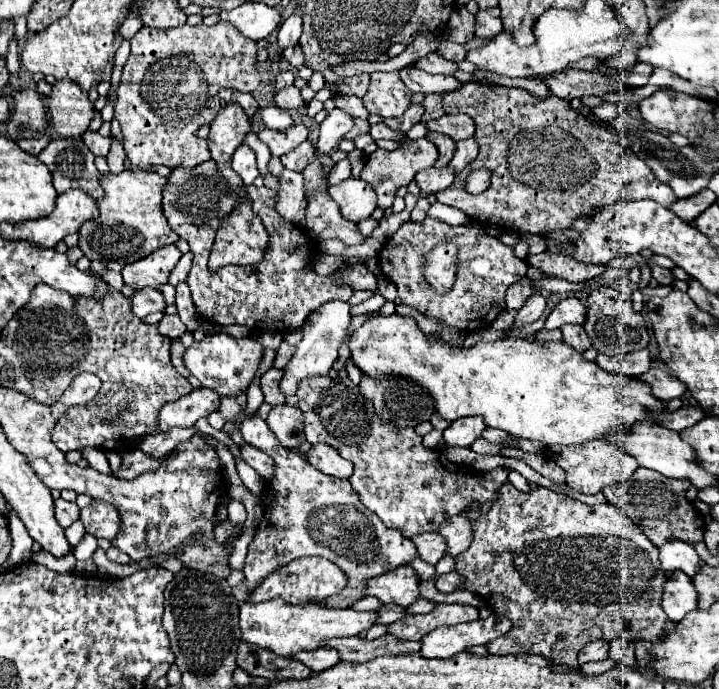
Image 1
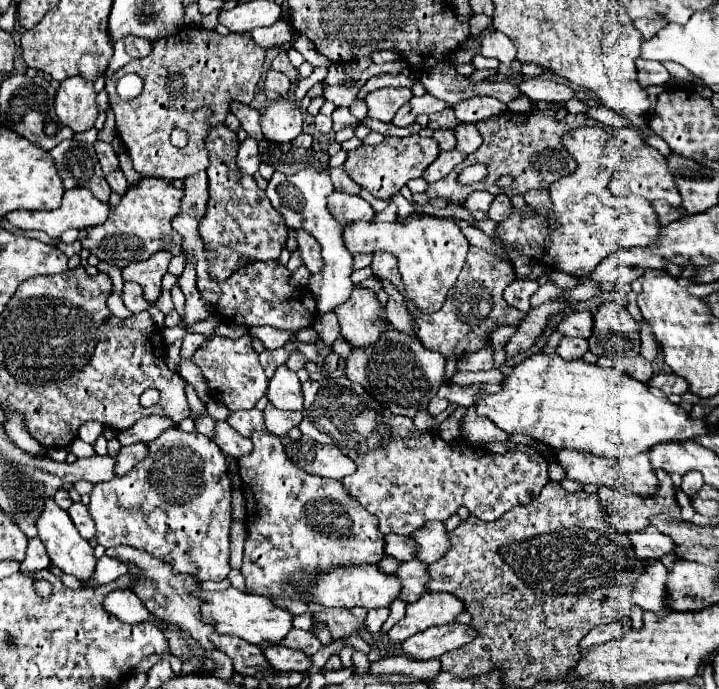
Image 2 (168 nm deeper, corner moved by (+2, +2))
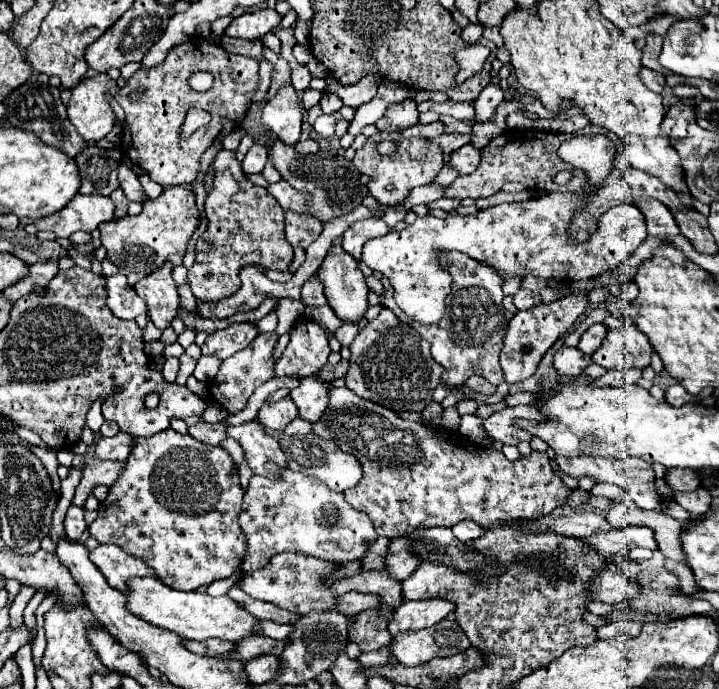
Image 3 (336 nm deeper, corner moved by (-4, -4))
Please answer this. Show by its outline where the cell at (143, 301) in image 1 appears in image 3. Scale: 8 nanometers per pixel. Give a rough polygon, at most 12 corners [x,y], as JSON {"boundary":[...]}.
{"boundary":[[124,274],[104,276],[106,306],[120,320],[146,314]]}

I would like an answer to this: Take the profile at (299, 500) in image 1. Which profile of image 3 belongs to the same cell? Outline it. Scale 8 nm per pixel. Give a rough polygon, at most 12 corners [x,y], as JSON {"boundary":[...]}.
{"boundary":[[312,476],[250,478],[242,570],[278,552],[360,560],[366,514]]}

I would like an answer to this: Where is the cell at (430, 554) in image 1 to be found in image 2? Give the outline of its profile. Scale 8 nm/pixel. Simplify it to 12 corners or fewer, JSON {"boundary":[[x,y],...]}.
{"boundary":[[388,534],[386,552],[402,562],[416,558],[416,540]]}

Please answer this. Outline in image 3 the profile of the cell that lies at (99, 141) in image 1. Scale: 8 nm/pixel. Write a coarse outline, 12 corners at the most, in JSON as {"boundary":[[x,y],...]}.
{"boundary":[[120,166],[118,180],[130,202],[146,202],[148,196],[138,176]]}

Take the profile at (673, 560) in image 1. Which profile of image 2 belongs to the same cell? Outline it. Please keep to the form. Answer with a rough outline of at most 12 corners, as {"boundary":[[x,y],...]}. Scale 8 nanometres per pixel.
{"boundary":[[654,526],[628,534],[642,560],[660,560],[676,550]]}

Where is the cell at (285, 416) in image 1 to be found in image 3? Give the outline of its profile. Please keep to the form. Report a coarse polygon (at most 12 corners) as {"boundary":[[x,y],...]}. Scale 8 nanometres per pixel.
{"boundary":[[290,396],[264,404],[258,420],[282,432],[298,416]]}

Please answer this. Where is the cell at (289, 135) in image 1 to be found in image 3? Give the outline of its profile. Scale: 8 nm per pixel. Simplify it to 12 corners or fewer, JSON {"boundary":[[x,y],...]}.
{"boundary":[[292,84],[268,98],[262,124],[284,144],[300,138],[302,110]]}

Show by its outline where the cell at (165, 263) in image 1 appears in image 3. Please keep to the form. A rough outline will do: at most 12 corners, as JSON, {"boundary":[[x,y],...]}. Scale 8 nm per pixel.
{"boundary":[[172,264],[142,278],[134,290],[148,316],[166,330],[178,316]]}

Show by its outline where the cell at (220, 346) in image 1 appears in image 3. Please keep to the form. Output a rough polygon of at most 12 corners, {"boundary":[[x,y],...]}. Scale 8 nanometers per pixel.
{"boundary":[[276,332],[226,358],[210,394],[230,414],[272,380]]}

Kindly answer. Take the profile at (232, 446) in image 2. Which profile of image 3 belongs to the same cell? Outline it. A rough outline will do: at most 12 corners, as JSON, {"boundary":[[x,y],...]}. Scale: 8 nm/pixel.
{"boundary":[[198,422],[188,434],[212,446],[226,438],[224,424]]}

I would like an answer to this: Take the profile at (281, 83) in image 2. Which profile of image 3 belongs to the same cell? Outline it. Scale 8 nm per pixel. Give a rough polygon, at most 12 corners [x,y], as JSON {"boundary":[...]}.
{"boundary":[[270,48],[264,58],[274,66],[268,98],[290,82],[290,66]]}

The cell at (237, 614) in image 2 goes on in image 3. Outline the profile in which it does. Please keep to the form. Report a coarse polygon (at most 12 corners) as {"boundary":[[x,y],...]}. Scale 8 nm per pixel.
{"boundary":[[126,580],[130,614],[190,640],[238,642],[258,620],[228,596]]}

